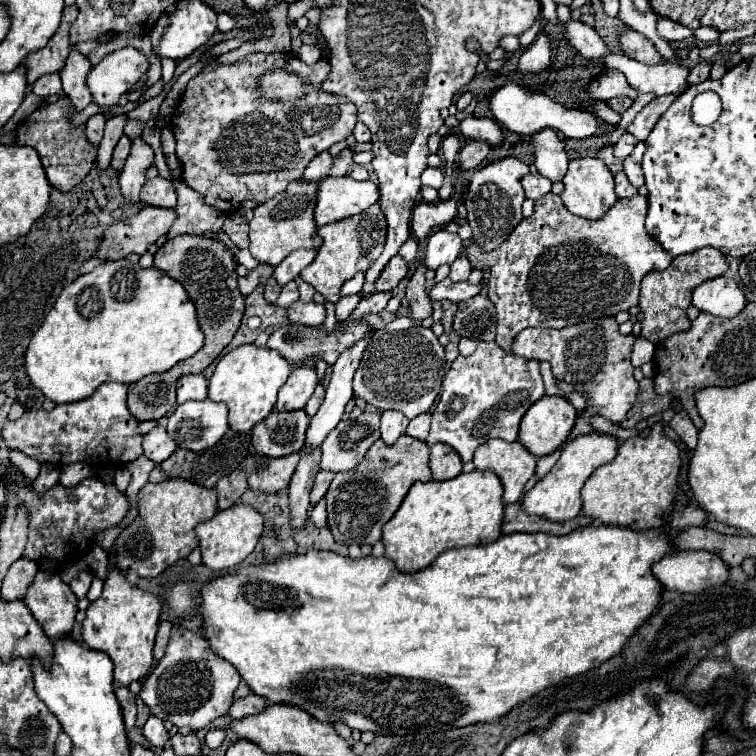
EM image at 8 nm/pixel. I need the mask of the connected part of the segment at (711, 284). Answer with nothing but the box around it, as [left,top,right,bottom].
[692,275,748,319]

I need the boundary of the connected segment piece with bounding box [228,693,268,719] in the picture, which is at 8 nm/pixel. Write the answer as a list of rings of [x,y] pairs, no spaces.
[[[252,693],[252,695],[236,701],[236,703],[230,707],[228,715],[230,715],[232,719],[244,719],[244,717],[248,717],[248,715],[256,715],[256,713],[264,711],[264,707],[268,707],[266,701],[264,701],[262,697],[258,697],[258,695]]]

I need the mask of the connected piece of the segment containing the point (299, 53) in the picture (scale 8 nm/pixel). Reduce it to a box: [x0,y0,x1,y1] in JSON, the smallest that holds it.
[292,45,320,65]

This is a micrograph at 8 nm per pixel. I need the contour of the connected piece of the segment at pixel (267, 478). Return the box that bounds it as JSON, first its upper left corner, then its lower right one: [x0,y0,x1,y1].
[242,453,300,493]

